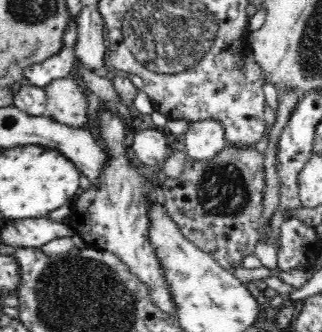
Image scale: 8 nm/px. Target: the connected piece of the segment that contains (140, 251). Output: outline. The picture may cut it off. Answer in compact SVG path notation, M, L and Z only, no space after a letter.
M96 104L94 110L95 121L99 122L100 135L106 144L106 153L110 156L110 163L102 170L101 186L94 190L85 191L78 196L77 200L71 204L71 210L68 217L68 225L74 232L83 240L86 248L101 250L103 252L113 253L119 261L123 261L123 265L127 266L127 271L131 271L135 277L139 278L139 281L147 287L147 295L151 299L151 303L166 313L175 312L175 303L171 299L171 293L169 293L169 285L165 282L163 277L163 269L159 265L157 255L153 250L153 245L147 239L147 230L149 230L149 217L147 217L147 210L149 207L145 205L145 198L147 194L151 194L149 182L143 177L131 164L125 155L125 144L123 144L123 138L125 138L125 125L123 120L118 117L113 117L113 113L106 108L106 105Z

